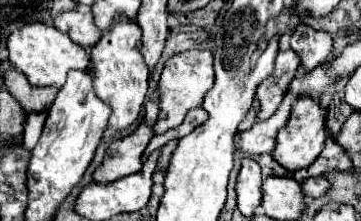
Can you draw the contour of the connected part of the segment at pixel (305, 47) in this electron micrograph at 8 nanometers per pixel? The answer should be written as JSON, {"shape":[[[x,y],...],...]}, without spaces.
{"shape":[[[299,23],[293,31],[291,47],[295,53],[301,55],[301,65],[305,69],[317,67],[317,63],[323,63],[331,51],[333,51],[333,39],[325,31],[317,31],[305,23]]]}

